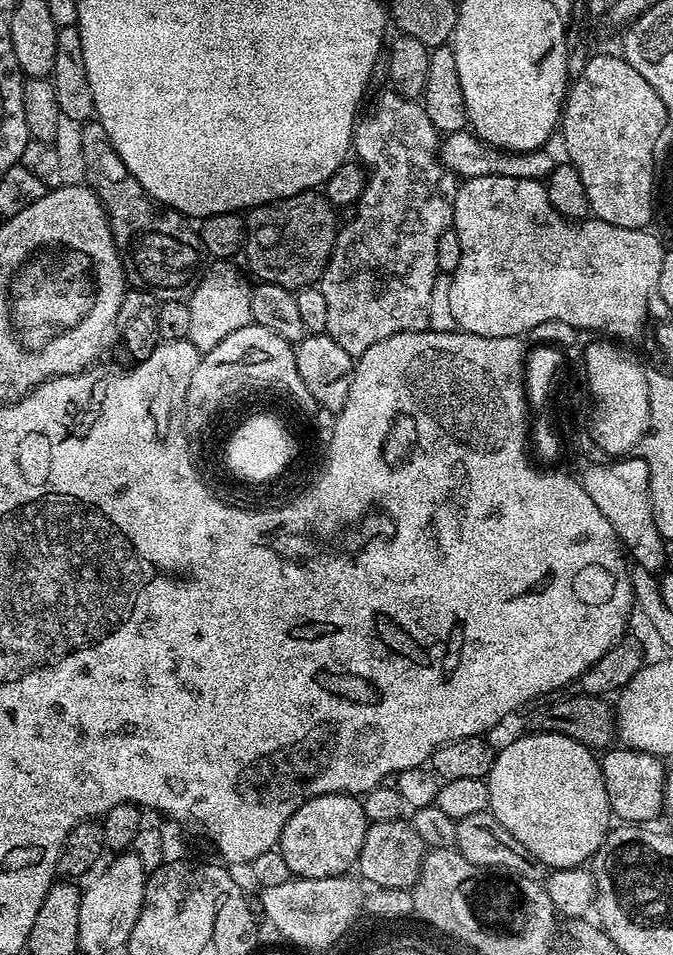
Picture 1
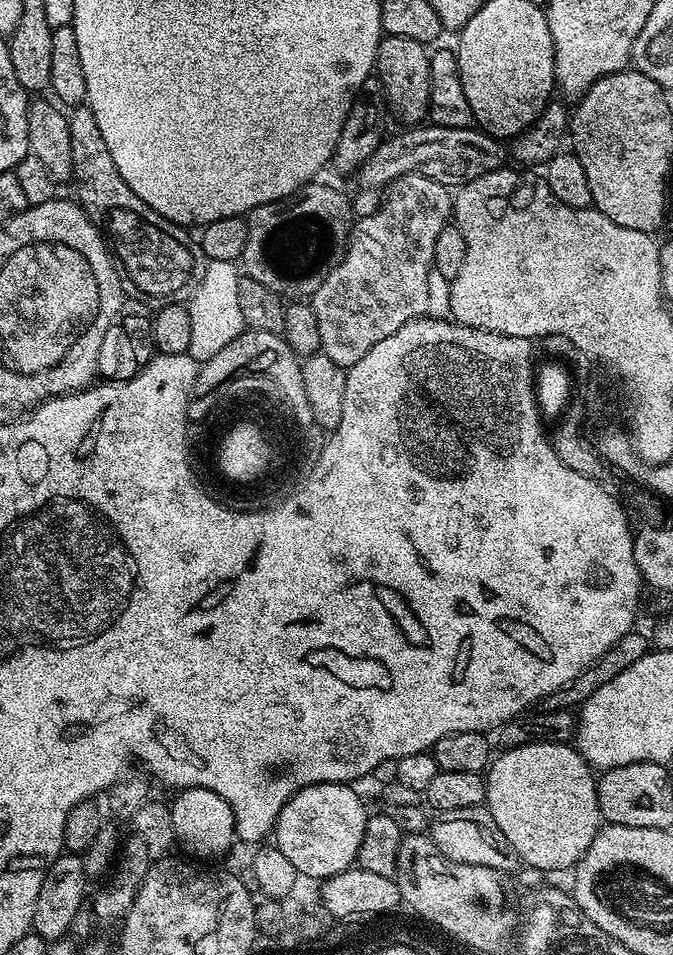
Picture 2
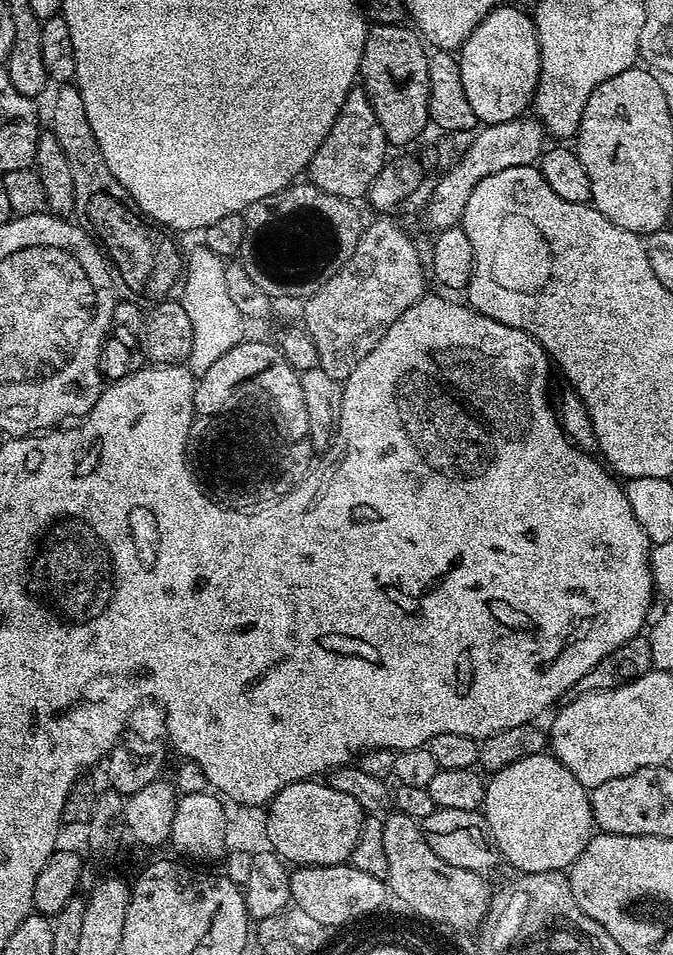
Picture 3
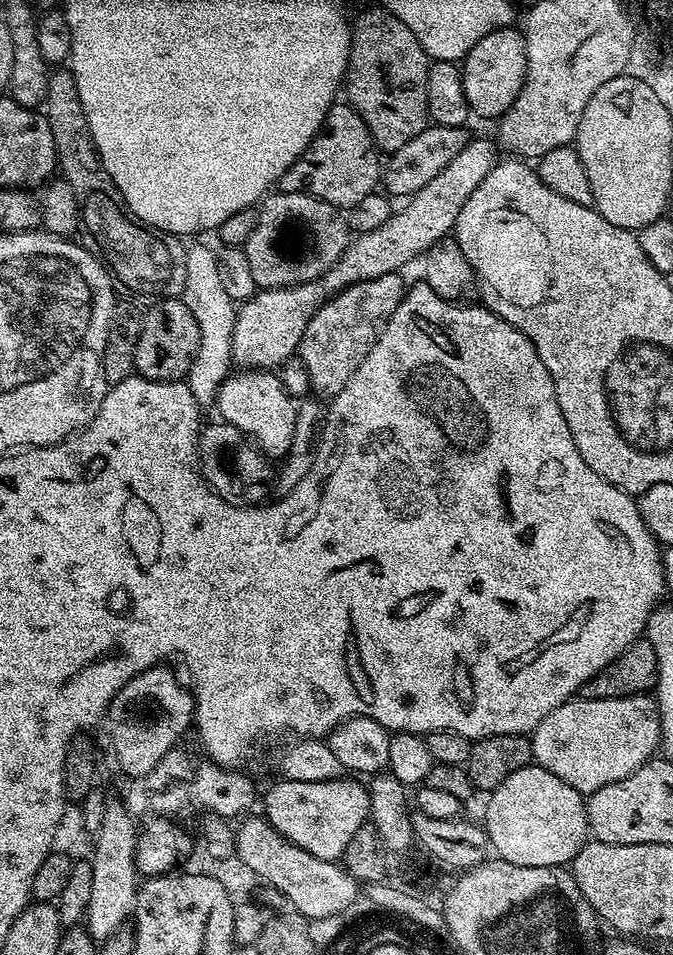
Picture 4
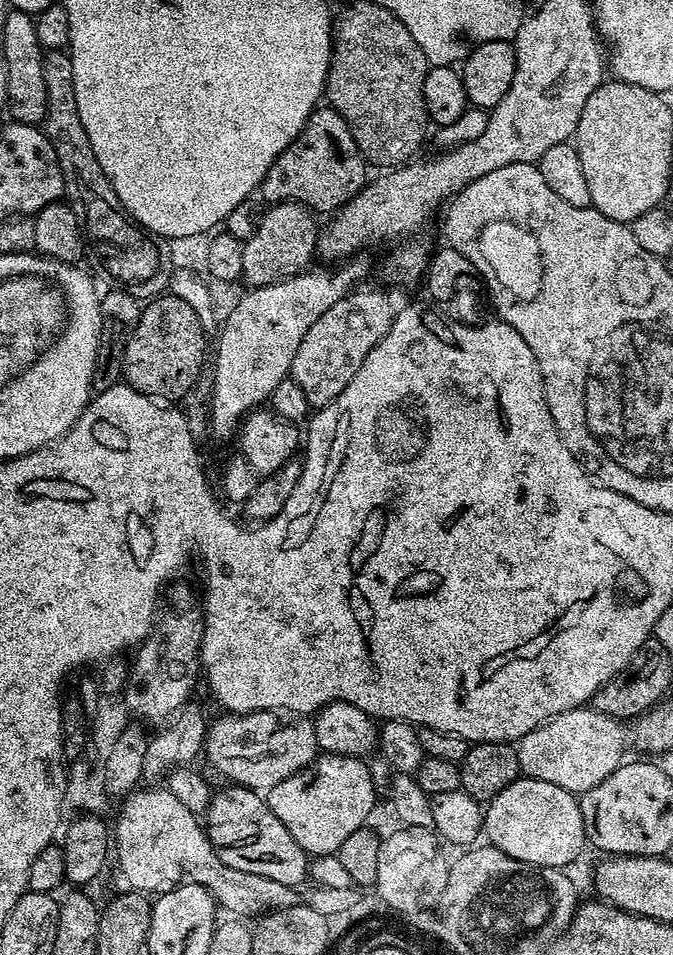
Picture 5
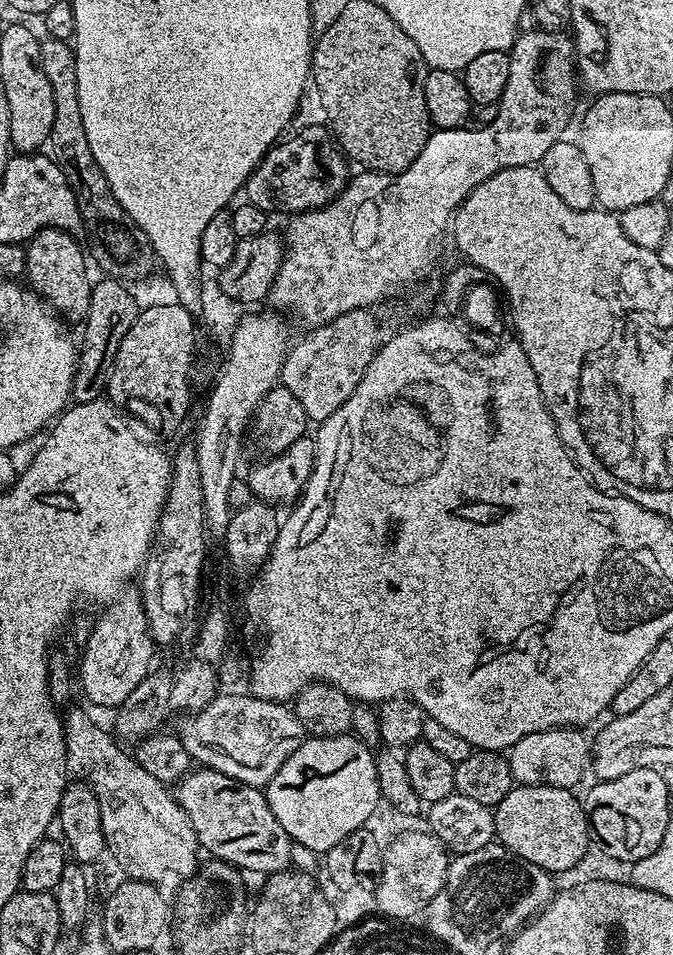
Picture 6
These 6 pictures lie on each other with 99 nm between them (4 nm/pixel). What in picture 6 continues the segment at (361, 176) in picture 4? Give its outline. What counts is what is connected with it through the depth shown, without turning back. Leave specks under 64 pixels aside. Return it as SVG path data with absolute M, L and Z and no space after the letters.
M311 125L302 127L297 136L289 135L272 145L263 158L258 162L258 166L250 174L250 178L242 189L247 203L258 206L258 210L275 214L275 212L288 212L295 214L298 212L312 212L315 208L325 208L333 198L343 190L350 179L350 161L340 150L340 145L329 135Z

